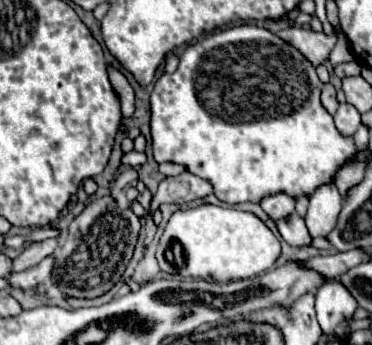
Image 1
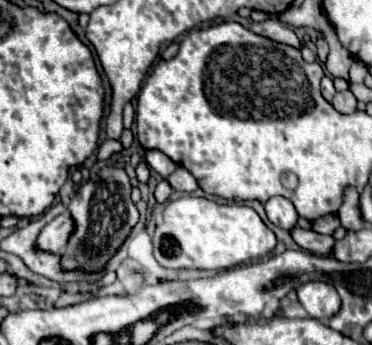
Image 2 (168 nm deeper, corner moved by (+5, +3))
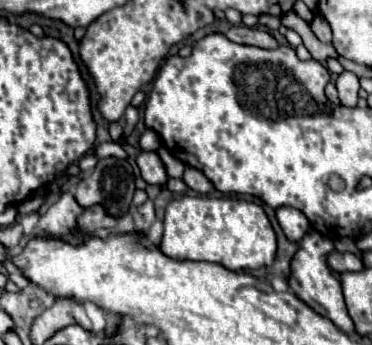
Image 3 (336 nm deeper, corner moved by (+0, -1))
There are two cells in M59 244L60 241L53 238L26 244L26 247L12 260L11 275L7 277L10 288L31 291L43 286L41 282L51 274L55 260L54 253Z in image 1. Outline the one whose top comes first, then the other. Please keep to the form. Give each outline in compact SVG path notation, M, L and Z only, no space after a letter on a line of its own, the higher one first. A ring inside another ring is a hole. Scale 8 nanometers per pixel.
M58 239L43 240L43 242L32 242L20 251L19 255L12 260L11 273L23 272L32 266L36 266L45 257L54 255L58 249L60 241Z
M50 255L39 262L36 266L32 266L23 272L11 273L8 275L8 283L10 288L20 288L22 290L31 291L32 289L39 289L41 282L51 274L51 268L54 266L55 256Z

